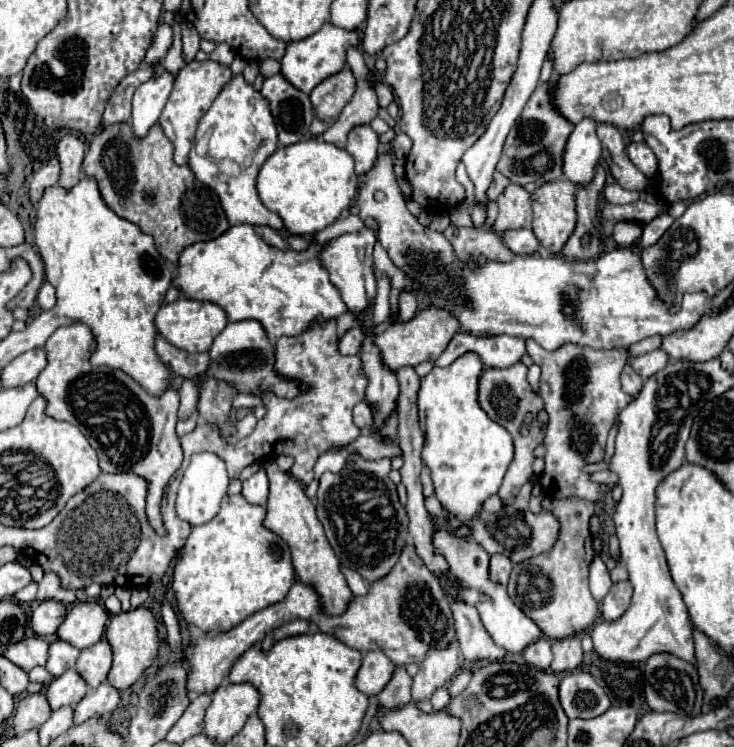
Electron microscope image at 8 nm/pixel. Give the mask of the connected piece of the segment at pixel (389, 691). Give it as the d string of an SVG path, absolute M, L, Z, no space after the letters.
M396 667L392 673L392 679L386 683L386 687L380 691L378 699L384 707L398 707L412 701L410 697L412 677L406 673L404 667Z

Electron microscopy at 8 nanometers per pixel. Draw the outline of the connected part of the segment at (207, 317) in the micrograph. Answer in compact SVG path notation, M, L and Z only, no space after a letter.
M180 297L174 303L162 305L158 315L156 315L156 327L158 331L176 347L190 351L190 353L202 353L208 351L214 337L228 325L228 317L224 313L222 307L218 307L216 303L210 301L194 301L194 299L186 299Z

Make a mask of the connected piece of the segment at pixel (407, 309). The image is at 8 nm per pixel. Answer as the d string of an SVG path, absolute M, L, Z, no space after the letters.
M400 293L398 297L398 305L400 305L400 319L412 319L414 313L418 311L418 299L414 293Z

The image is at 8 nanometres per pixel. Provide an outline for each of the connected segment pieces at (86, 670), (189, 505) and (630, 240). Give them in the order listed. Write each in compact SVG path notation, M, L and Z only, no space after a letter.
M102 637L96 645L82 649L76 661L76 671L86 679L90 687L98 687L98 683L104 683L110 667L112 667L112 647L106 637Z
M198 453L192 457L188 469L178 487L176 499L176 513L180 519L188 521L190 525L202 525L212 521L220 511L220 501L228 495L228 473L226 465L214 453Z
M620 221L614 225L614 241L618 247L630 247L640 239L642 225L636 221Z

